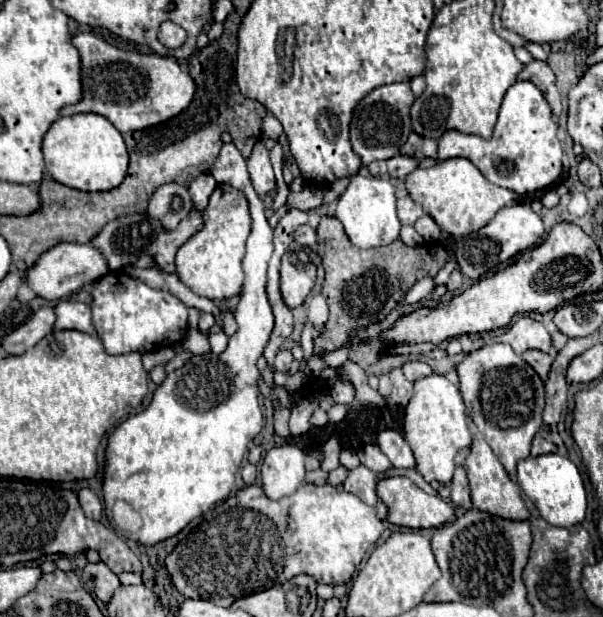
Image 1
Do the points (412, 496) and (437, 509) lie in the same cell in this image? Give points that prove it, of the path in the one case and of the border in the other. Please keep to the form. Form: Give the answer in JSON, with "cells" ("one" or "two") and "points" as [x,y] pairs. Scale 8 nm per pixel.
{"cells":"one","points":[[426,501]]}

